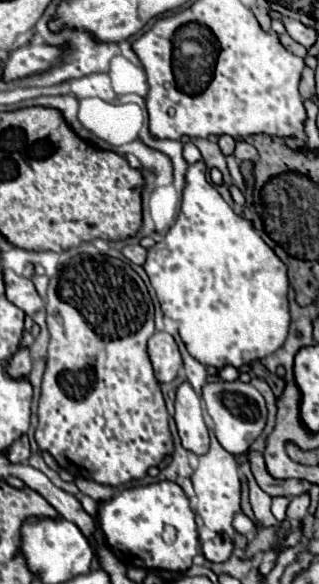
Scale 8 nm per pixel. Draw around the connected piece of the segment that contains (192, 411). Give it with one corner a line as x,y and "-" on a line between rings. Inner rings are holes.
183,382
177,388
175,398
175,424
179,430
179,438
185,450
201,456
209,450
209,430
203,420
201,398
193,392
189,382

